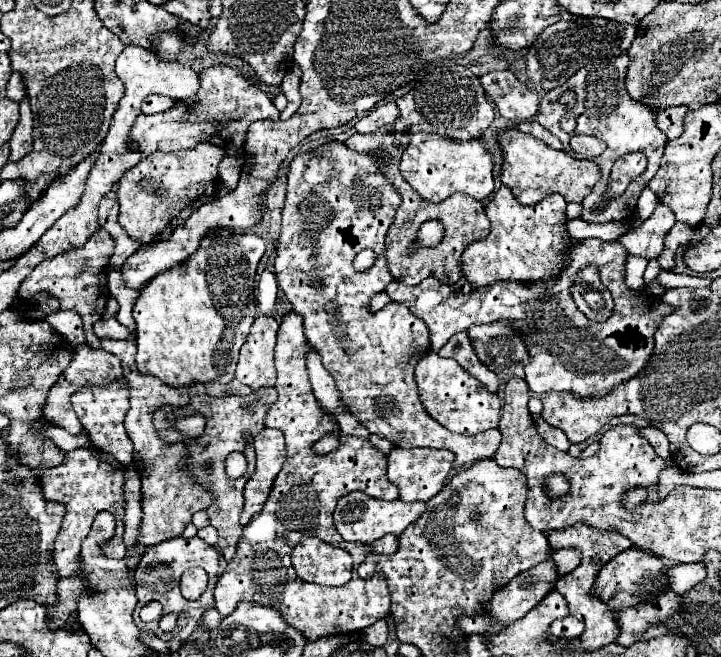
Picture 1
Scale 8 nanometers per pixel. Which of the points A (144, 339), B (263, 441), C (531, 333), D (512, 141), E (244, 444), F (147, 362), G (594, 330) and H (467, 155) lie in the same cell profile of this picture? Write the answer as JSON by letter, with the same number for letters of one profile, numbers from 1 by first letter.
{"A":1,"B":2,"C":3,"D":4,"E":5,"F":1,"G":3,"H":6}

